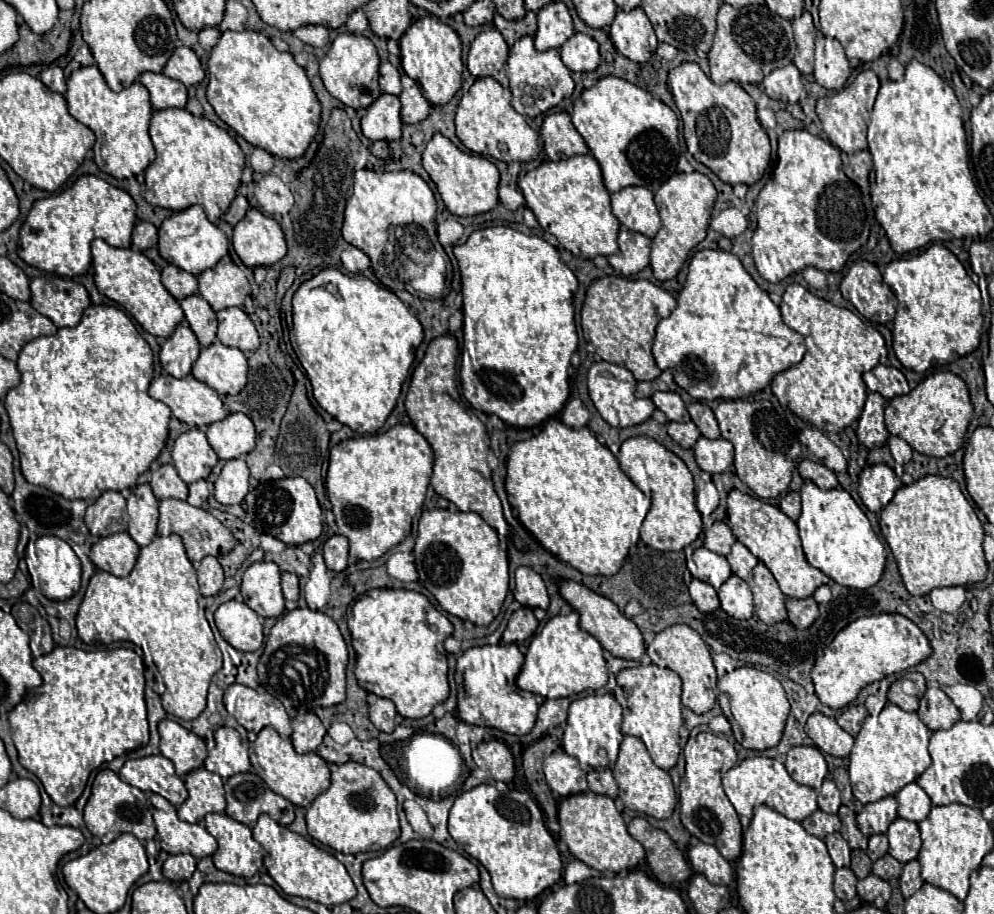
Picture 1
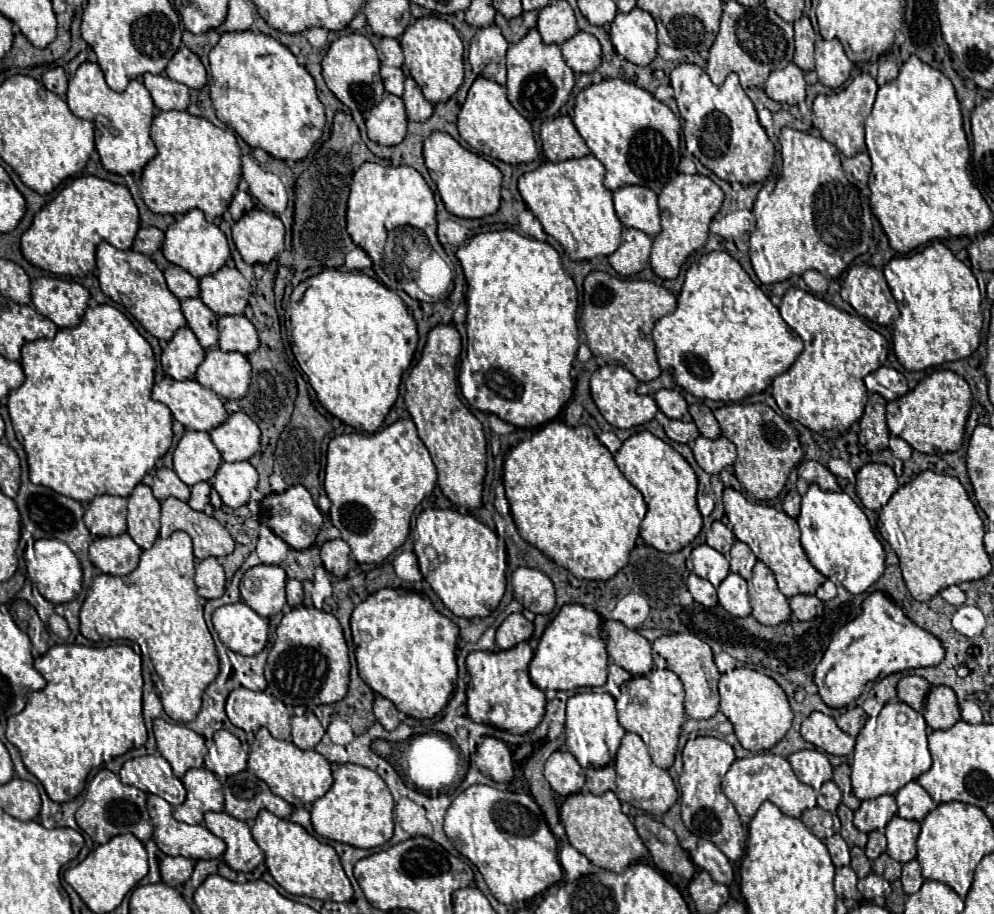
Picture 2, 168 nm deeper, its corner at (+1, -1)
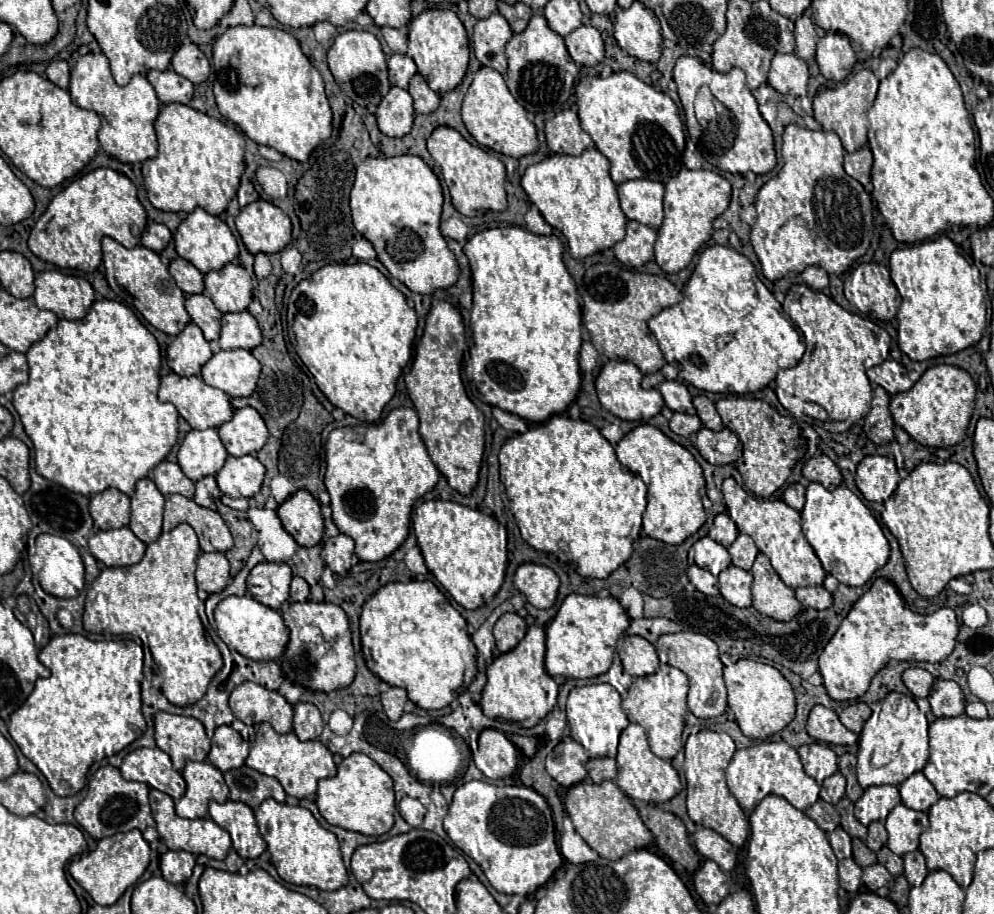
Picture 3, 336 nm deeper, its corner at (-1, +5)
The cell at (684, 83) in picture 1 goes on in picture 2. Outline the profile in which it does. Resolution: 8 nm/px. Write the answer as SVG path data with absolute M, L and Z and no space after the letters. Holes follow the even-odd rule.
M681 63L671 75L671 87L675 89L675 101L683 119L683 137L687 151L693 153L707 169L729 183L757 183L763 181L775 159L775 147L761 127L751 99L739 85L737 75L729 75L723 85L713 85L709 75L693 65Z

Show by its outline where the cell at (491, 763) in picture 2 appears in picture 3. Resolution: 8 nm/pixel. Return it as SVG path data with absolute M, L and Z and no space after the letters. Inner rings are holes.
M485 729L479 735L473 760L485 777L503 779L509 777L517 767L517 749L501 731Z

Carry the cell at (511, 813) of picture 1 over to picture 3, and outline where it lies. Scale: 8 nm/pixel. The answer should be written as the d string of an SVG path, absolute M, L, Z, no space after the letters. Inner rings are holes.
M469 781L457 787L443 825L451 841L483 869L489 883L499 893L531 895L541 885L545 885L549 877L563 865L563 857L555 843L555 827L553 827L551 809L547 801L531 787L525 787L525 785L499 787L499 785L491 785L483 781Z

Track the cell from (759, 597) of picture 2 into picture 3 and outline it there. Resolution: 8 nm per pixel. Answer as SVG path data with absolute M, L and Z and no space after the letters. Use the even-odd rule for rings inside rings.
M759 553L753 567L753 607L767 617L773 617L777 621L789 621L793 619L801 605L795 599L795 591L787 587L781 577L771 567L769 559Z

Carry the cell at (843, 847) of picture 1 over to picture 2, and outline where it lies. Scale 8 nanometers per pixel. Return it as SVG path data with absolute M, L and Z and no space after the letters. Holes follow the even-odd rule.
M839 833L831 835L829 839L825 839L825 845L829 849L829 855L831 855L835 867L849 865L849 847L847 847L847 843L843 841L843 837Z

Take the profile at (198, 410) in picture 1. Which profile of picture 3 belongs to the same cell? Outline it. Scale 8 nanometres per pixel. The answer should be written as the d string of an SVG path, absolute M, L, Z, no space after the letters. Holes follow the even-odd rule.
M177 373L165 375L161 379L159 387L159 401L173 403L179 411L179 415L193 427L193 429L209 429L209 427L219 427L227 423L233 417L233 407L229 403L229 395L209 387L201 377L179 377Z

